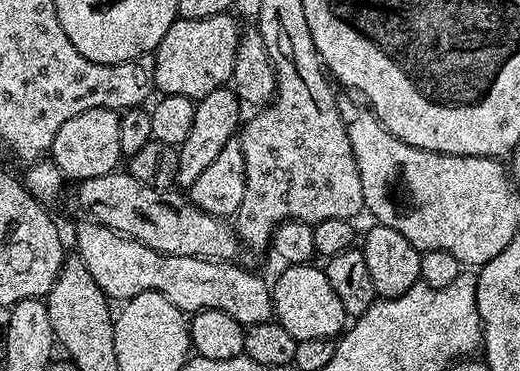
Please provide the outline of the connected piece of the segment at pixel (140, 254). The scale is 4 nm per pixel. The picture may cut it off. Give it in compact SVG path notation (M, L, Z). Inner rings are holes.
M84 221L77 227L76 254L87 265L95 285L110 300L133 299L139 293L158 291L186 313L219 309L246 328L268 323L274 318L273 292L253 271L236 267L233 261L200 259L194 255L164 255L134 239L112 231L101 223Z

